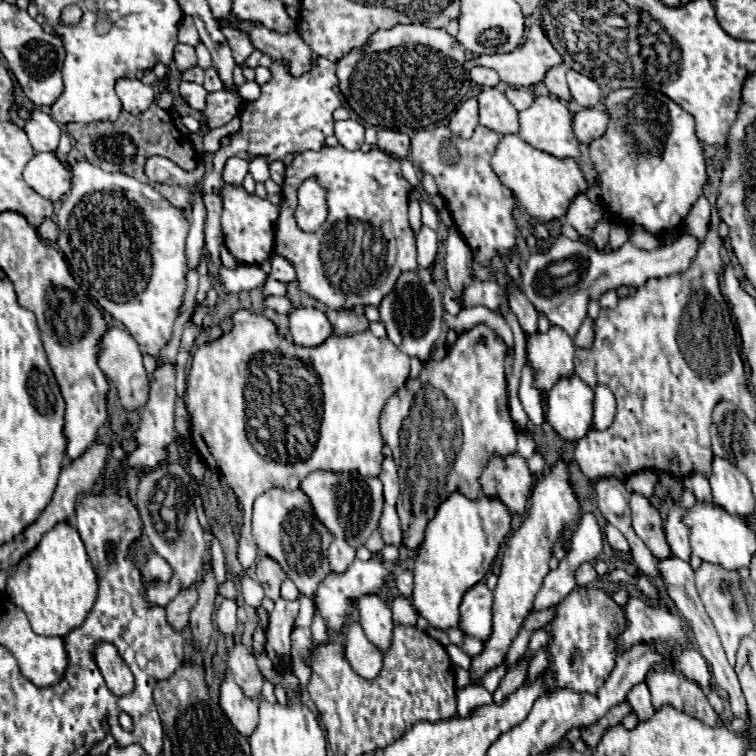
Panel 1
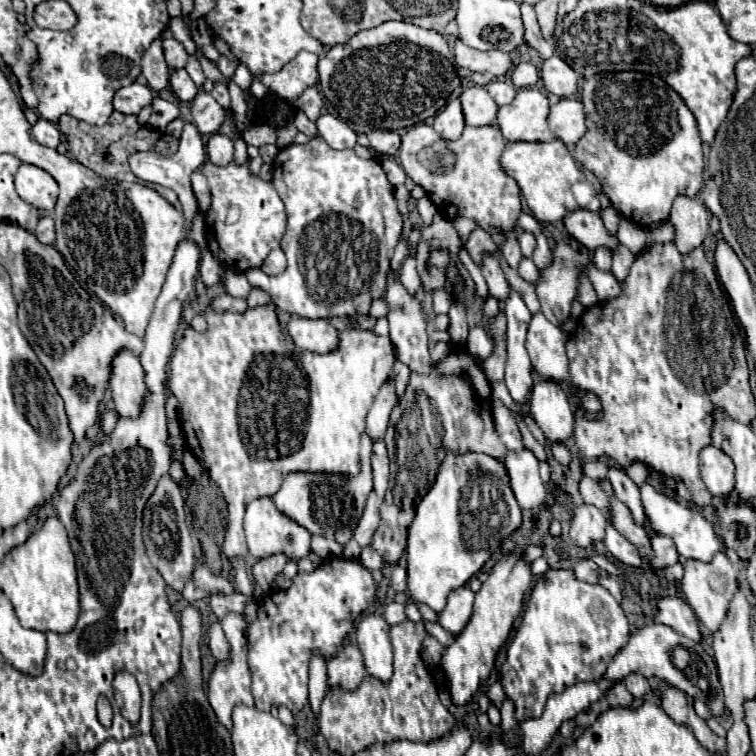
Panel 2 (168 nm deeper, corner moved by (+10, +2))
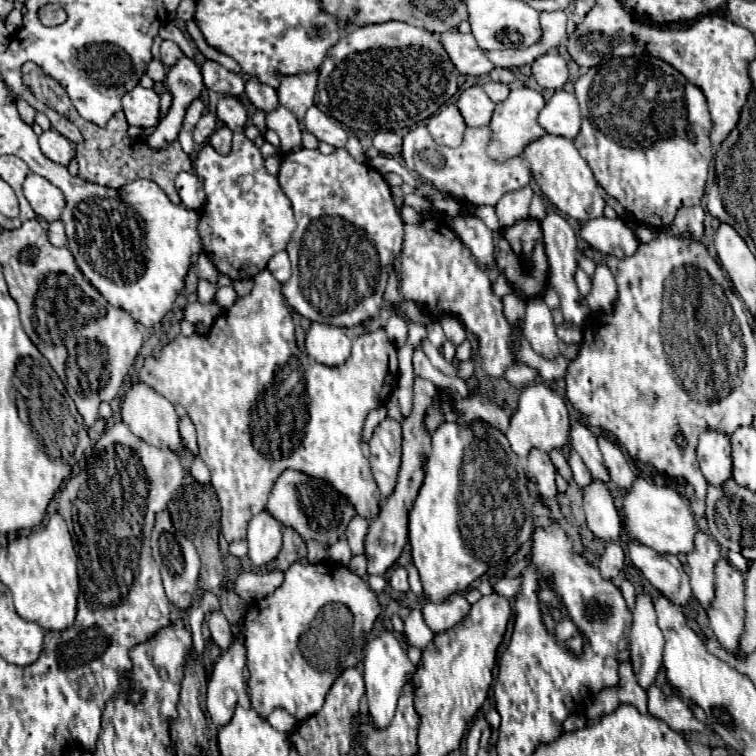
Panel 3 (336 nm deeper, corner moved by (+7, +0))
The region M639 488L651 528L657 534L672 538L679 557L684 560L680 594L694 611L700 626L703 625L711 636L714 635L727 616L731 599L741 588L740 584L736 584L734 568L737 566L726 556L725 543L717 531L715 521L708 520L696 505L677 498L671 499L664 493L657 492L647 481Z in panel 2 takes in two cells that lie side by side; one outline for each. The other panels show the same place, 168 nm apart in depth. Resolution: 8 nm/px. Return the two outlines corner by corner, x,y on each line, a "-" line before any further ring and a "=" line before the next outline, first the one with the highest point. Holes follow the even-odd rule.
649,482
640,485
641,500
651,528
657,533
674,540
679,557
683,560
694,559
711,562
718,552
725,552
725,543
717,531
715,521
708,520
701,509
690,502
682,502
677,498
668,498
664,493
657,492
=
718,552
712,561
707,563
694,559
684,560
680,594
694,611
700,626
703,625
709,630
711,636
718,632
727,616
731,599
741,588
740,584
736,584
735,567
737,567
736,564
728,559
725,552

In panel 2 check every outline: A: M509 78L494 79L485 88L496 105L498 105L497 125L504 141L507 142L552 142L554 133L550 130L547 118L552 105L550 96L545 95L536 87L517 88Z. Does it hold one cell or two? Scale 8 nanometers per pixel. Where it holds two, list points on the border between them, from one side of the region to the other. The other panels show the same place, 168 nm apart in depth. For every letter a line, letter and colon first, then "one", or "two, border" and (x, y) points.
A: two, border (518, 88), (513, 99), (506, 105), (499, 107)

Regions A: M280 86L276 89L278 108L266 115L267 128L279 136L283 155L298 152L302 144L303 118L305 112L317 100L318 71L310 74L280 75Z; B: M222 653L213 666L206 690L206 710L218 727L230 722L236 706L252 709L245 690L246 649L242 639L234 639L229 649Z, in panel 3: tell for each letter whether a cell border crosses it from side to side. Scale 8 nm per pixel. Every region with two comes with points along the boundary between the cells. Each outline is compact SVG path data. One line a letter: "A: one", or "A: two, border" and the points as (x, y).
A: two, border (280, 105), (286, 107), (300, 124)
B: one

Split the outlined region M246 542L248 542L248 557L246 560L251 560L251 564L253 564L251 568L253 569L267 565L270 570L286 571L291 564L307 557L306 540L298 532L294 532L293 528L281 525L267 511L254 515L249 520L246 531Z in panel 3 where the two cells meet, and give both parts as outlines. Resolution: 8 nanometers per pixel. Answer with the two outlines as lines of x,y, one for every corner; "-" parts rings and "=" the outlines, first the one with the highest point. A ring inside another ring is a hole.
267,511
254,515
249,520
246,531
248,542
247,561
251,560
251,568
258,569
261,566
269,566
275,561
282,548
282,530
284,525
=
284,527
282,530
282,548
275,561
270,563
269,569
286,571
291,564
307,557
308,550
305,543
306,540
298,532
294,532
293,528

